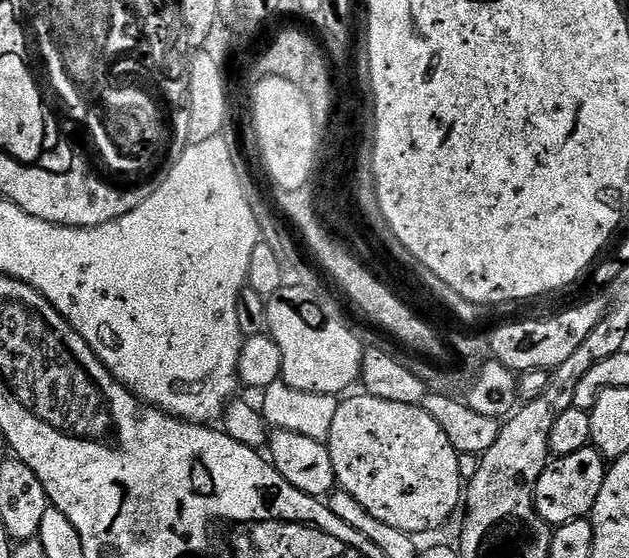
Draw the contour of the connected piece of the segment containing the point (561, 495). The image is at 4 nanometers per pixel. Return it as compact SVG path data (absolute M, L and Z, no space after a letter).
M592 447L575 451L575 455L553 457L535 487L537 514L551 527L588 518L595 507L595 499L599 499L599 491L603 491L606 472L605 458Z

